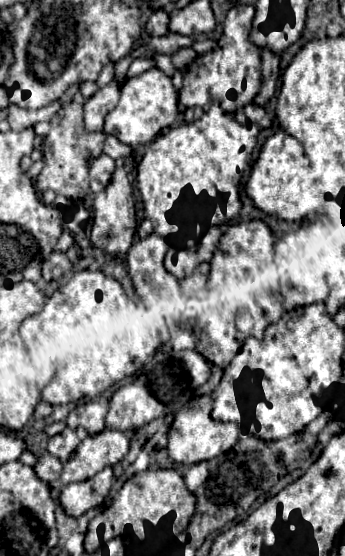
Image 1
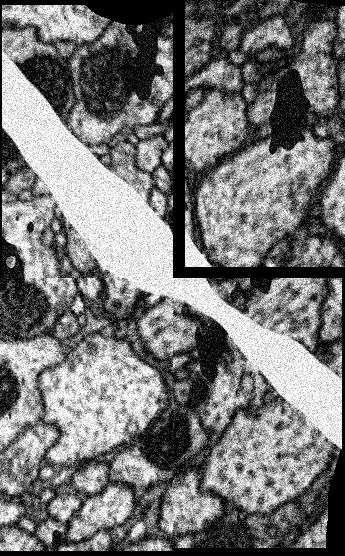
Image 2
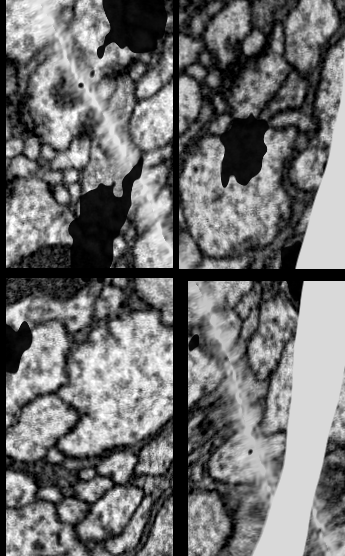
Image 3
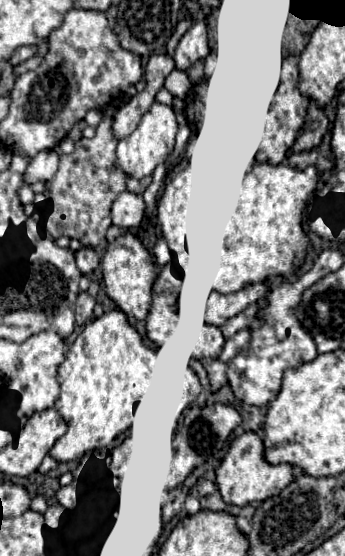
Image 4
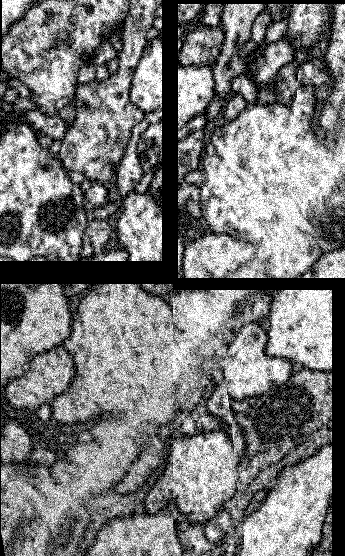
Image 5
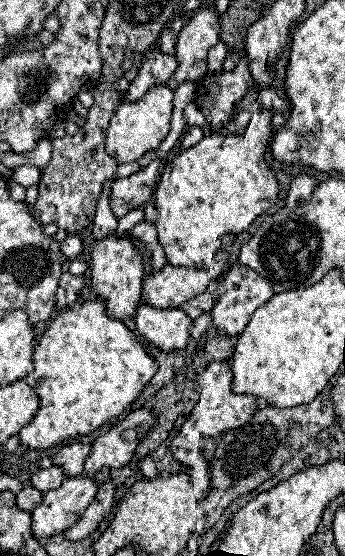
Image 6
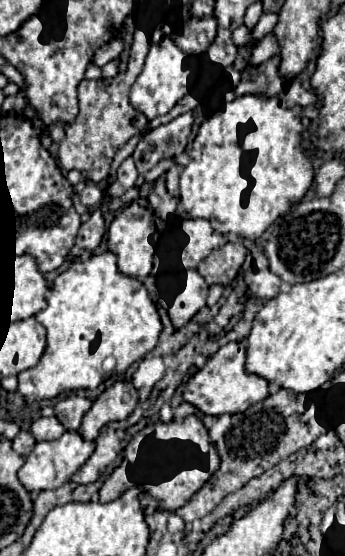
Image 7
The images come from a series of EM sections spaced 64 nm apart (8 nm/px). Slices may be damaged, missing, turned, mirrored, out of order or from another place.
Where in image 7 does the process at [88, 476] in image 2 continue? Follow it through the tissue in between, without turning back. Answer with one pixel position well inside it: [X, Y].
[70, 411]

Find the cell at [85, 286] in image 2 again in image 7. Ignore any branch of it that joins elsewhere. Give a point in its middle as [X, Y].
[91, 197]

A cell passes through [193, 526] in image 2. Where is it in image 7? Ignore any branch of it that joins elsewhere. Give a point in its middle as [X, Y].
[223, 388]

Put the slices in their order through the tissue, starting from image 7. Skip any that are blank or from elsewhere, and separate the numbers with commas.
7, 5, 6, 3, 4, 1, 2

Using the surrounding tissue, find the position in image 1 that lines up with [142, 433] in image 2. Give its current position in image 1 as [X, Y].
[145, 362]

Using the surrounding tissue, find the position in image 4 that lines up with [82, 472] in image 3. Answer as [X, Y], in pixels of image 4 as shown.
[61, 481]

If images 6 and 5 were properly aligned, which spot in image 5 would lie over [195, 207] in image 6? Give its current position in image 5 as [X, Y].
[239, 175]

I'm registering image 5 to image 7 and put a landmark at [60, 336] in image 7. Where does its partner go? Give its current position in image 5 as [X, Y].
[86, 363]

